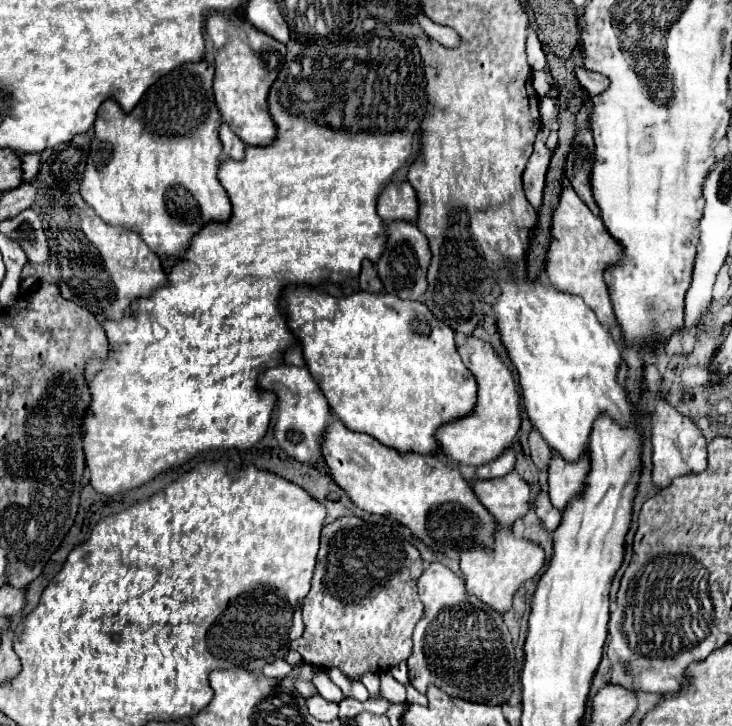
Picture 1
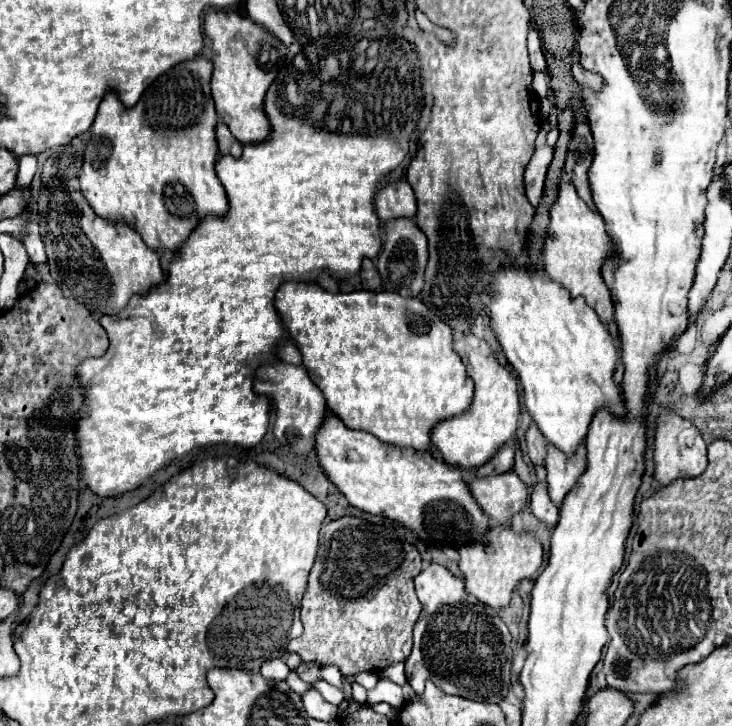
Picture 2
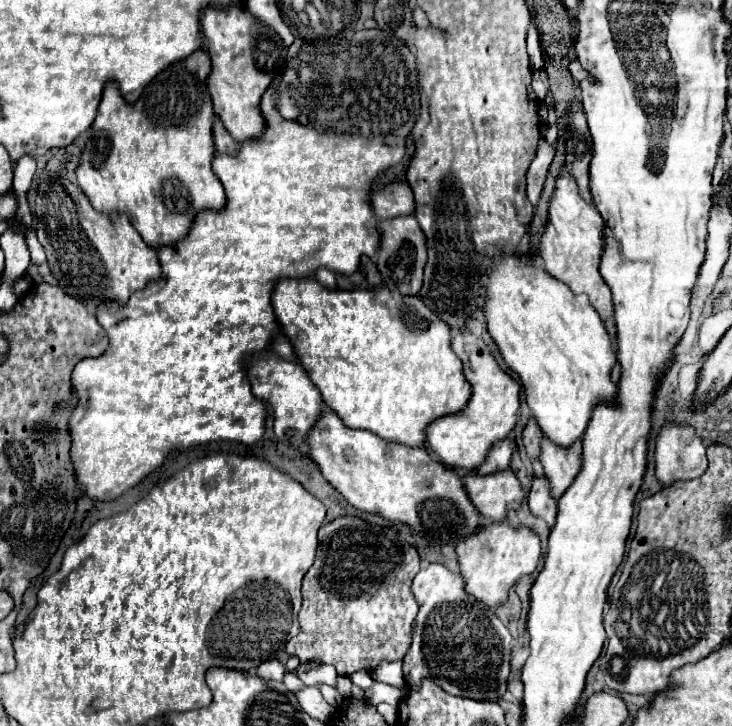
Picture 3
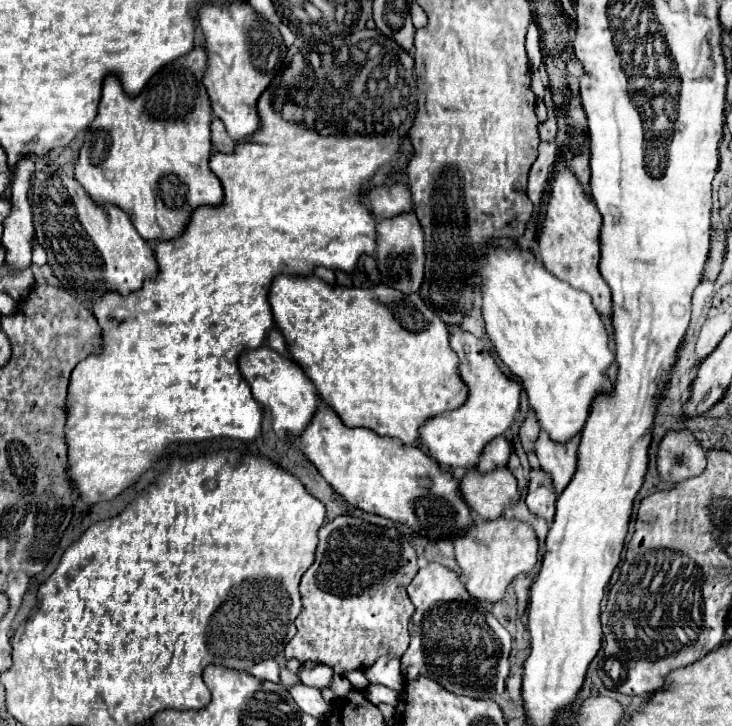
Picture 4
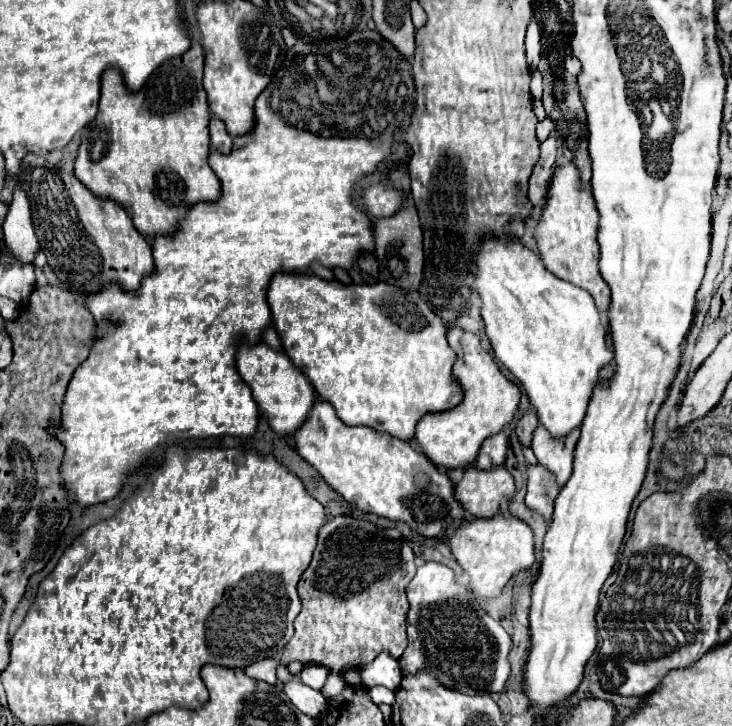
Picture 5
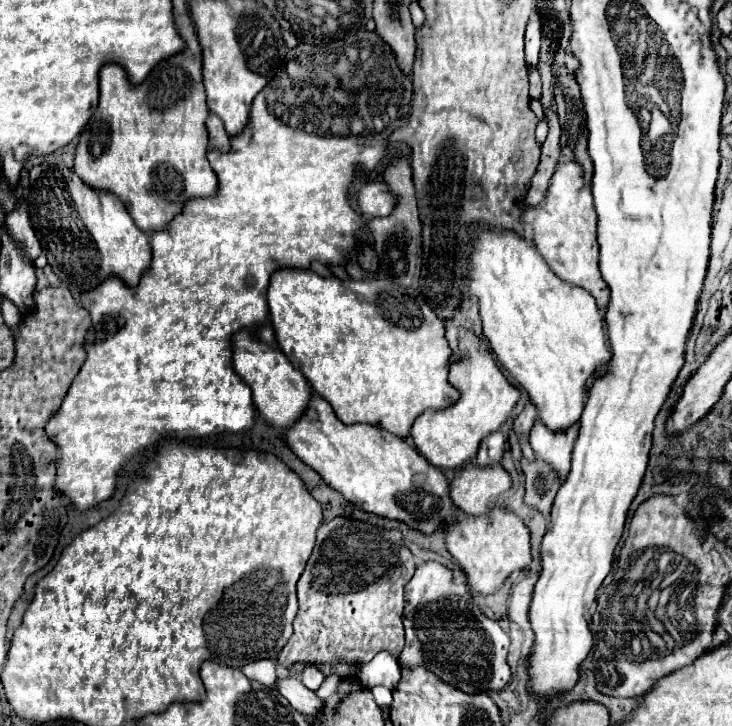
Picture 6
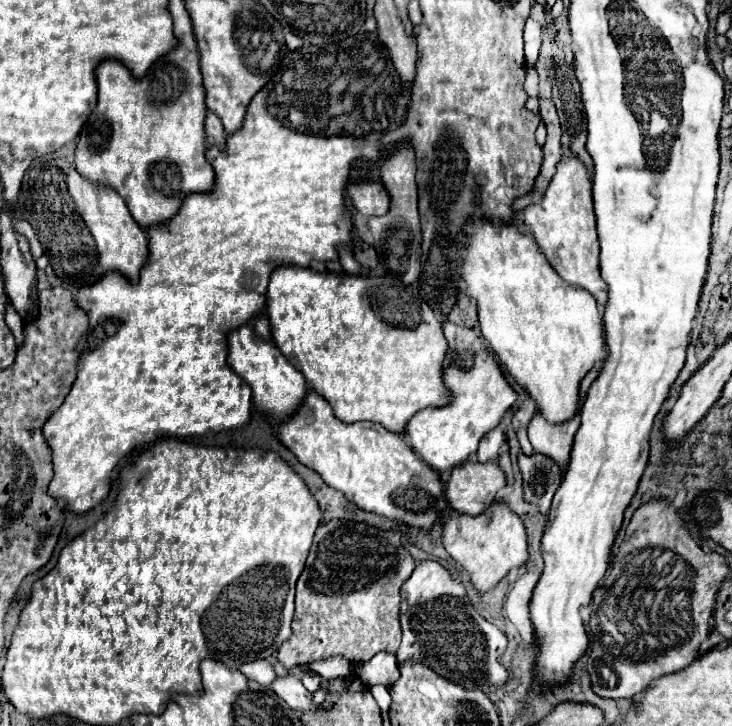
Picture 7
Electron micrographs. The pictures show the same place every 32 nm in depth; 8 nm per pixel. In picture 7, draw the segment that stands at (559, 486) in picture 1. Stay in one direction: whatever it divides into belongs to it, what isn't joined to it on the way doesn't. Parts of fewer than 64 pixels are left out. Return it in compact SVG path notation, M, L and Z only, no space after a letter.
M536 414L528 426L528 438L536 454L550 458L554 464L562 468L562 472L566 472L578 428L580 428L580 416L562 426L552 426L542 416Z

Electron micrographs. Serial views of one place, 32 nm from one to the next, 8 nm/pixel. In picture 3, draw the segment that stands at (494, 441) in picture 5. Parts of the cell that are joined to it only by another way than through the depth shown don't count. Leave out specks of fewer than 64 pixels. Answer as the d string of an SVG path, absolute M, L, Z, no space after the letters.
M504 440L504 442L498 442L486 462L476 470L478 476L488 476L492 472L502 472L502 470L508 470L510 468L510 460L512 460L512 442L510 440Z

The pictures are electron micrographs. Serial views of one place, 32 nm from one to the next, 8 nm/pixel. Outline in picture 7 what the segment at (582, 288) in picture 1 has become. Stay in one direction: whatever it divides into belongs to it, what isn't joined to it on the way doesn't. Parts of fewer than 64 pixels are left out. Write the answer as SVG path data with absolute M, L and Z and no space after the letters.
M570 158L566 162L558 162L556 174L548 184L548 190L540 204L524 208L524 222L532 226L534 240L540 252L546 256L550 266L556 270L560 278L570 284L576 284L588 290L598 306L602 308L608 300L606 282L600 276L598 268L598 244L596 244L596 216L592 206L592 182L582 162Z

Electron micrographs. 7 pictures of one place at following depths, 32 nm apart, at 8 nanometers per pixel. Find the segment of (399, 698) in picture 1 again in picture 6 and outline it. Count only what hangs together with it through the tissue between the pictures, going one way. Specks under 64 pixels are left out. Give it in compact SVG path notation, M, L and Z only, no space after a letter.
M374 686L374 688L370 688L370 692L372 692L378 706L390 706L392 704L392 690L388 690L384 686Z

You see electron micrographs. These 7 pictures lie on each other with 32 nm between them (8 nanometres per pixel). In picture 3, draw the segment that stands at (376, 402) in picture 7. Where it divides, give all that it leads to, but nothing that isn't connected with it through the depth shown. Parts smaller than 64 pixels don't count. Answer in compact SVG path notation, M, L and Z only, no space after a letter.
M314 278L310 280L280 280L274 288L272 294L272 306L274 312L280 320L280 326L284 330L284 334L290 338L300 364L304 366L304 370L308 372L308 376L312 378L312 382L316 384L316 388L322 392L324 404L328 408L332 408L340 420L348 426L348 428L360 428L360 430L368 430L374 432L376 436L380 436L382 440L388 442L398 442L398 444L406 444L406 446L416 446L416 448L424 448L424 428L428 428L428 424L432 420L438 420L442 416L450 416L460 412L472 394L472 388L464 376L464 366L460 362L460 358L454 354L450 342L452 342L452 334L450 334L450 326L446 322L442 322L418 296L402 296L400 292L392 292L388 288L376 288L376 290L352 290L352 292L342 292L342 290L328 290L322 284L318 284Z

